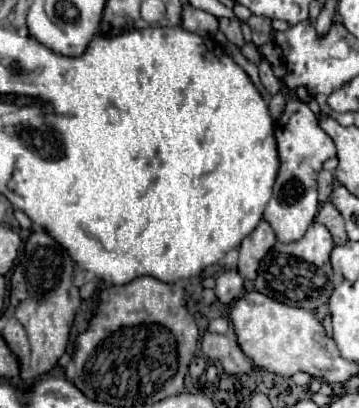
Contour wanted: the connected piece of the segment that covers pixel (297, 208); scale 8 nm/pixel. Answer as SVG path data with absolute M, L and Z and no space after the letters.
M291 100L285 106L283 116L275 122L275 138L281 168L273 186L273 198L269 200L263 218L273 226L279 242L299 240L309 224L315 220L319 202L317 202L317 172L323 162L337 154L333 140L319 128L317 116L301 100Z

